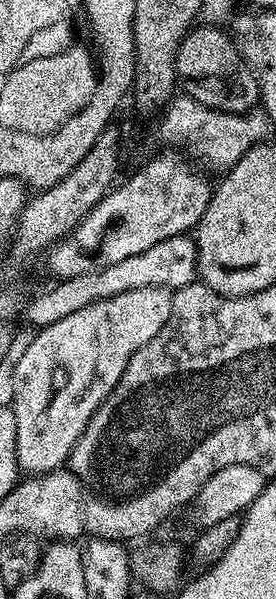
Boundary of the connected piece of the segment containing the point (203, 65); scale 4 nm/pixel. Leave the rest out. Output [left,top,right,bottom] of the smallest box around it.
[174,24,259,114]

